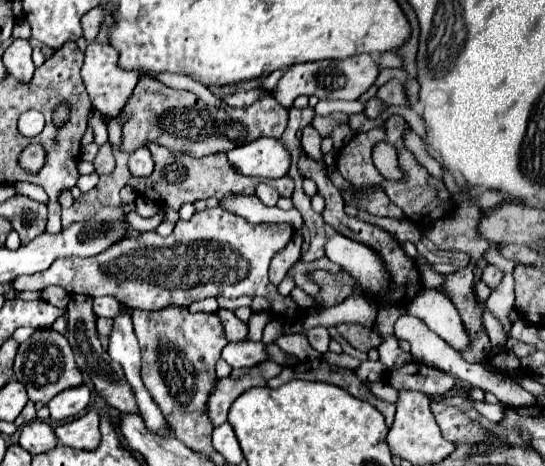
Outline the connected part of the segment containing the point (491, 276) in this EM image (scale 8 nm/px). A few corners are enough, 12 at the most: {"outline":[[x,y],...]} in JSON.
{"outline":[[492,265],[484,267],[484,283],[496,289],[504,271]]}

